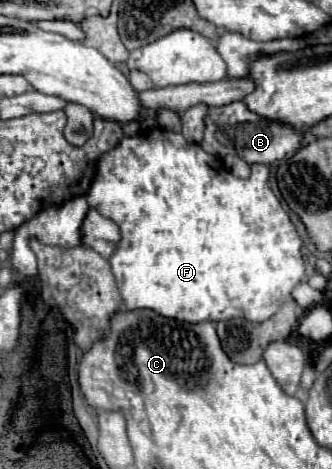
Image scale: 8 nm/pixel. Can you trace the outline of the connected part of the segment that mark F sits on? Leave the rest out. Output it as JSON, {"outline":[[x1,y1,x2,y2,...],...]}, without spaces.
{"outline":[[166,129,124,137,120,147,104,153,86,201,120,227,122,237,112,253,110,267,124,307,128,311,150,309,162,317,186,323,216,323,238,317,246,321,270,319,304,277,304,259,300,253,302,241,272,193,268,175,266,165,252,165,252,175,238,179,222,167,218,157,208,155,200,145,190,145,180,133]]}

